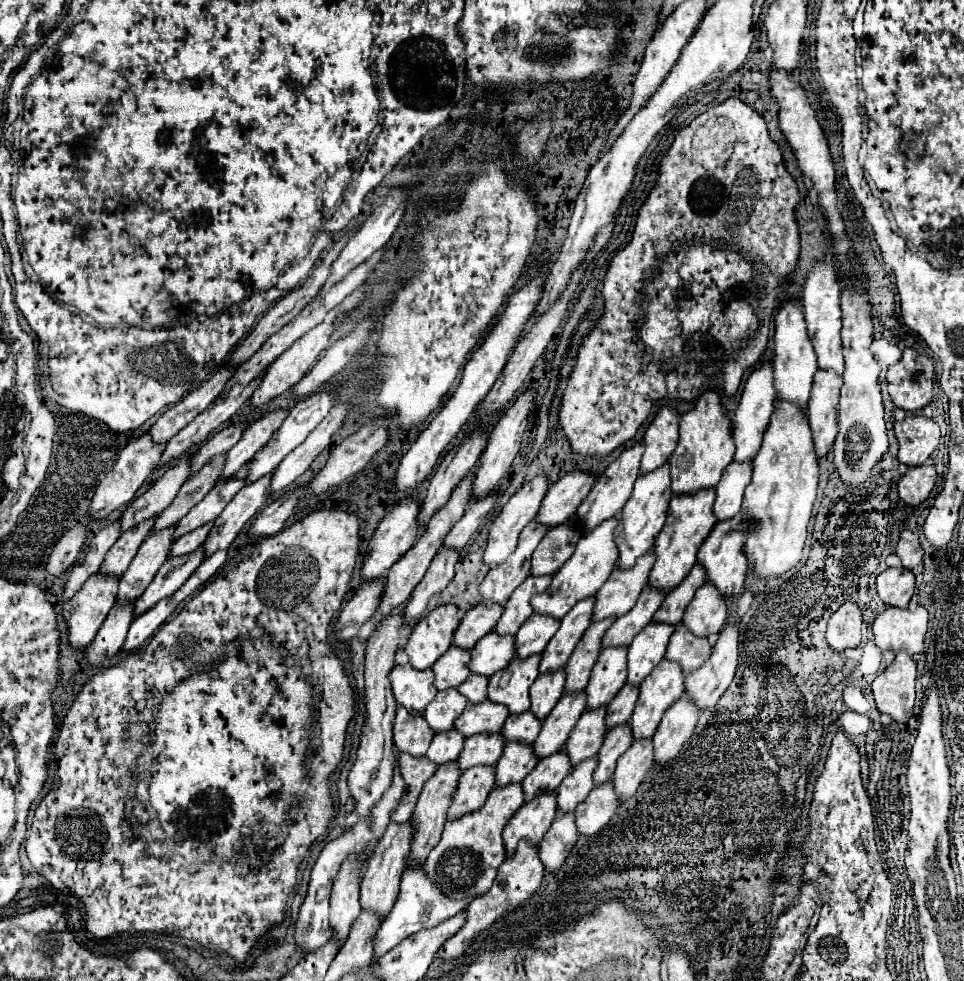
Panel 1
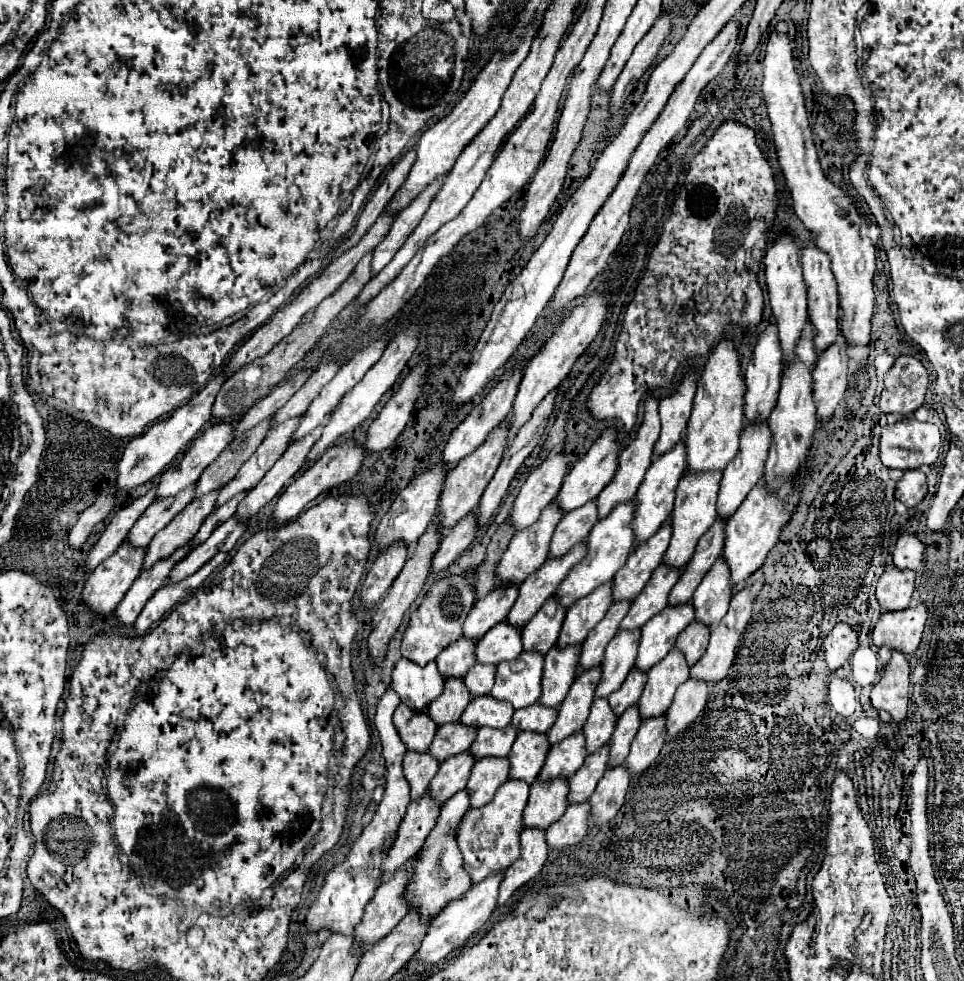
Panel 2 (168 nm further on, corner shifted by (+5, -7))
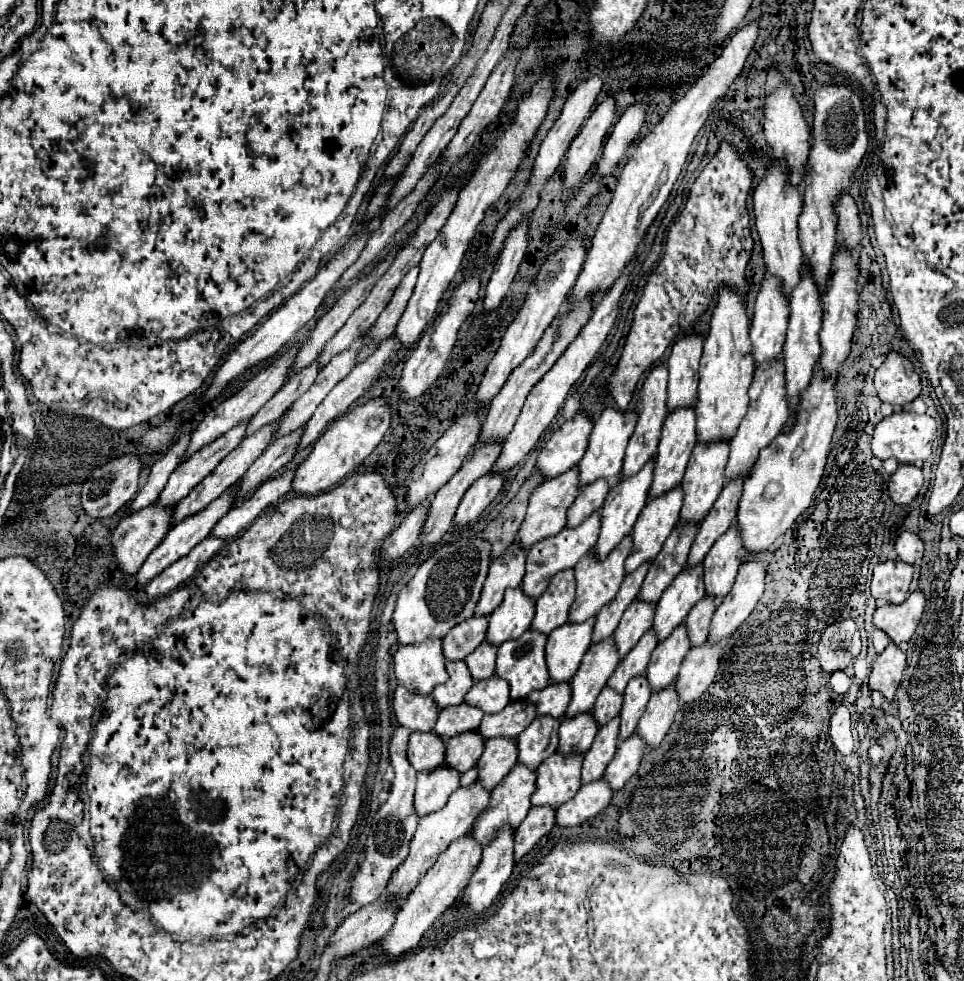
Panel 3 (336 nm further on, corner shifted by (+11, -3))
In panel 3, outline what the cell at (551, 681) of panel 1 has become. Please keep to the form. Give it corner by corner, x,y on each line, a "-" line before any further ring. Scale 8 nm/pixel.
596,617
586,619
584,623
564,623
560,629
548,635
546,661
552,683
572,679
592,643
594,621

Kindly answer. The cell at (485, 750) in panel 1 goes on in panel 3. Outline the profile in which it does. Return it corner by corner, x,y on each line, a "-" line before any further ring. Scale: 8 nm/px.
520,701
520,703
508,703
500,713
490,713
484,715
478,733
484,739
492,739
492,737
516,737
520,735
528,723
532,723
532,719
538,715
536,707
528,701

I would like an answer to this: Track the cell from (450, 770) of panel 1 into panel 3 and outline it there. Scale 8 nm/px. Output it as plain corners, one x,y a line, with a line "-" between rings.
466,731
446,743
446,763
460,773
472,769
484,751
484,739
478,731

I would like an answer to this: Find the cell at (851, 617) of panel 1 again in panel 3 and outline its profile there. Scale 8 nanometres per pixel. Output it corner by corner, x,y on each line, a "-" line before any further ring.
852,619
830,625
818,643
818,659
826,673
846,669
860,653
860,631

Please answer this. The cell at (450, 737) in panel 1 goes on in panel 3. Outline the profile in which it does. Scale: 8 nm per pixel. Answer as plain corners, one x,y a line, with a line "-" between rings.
460,703
454,707
444,707
438,715
438,723
434,731
444,739
452,739
454,735
460,735
464,731
474,731
480,725
484,711
478,707
472,707
468,703

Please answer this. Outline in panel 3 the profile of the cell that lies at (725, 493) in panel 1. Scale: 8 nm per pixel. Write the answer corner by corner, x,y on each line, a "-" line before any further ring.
782,357
772,359
770,363
762,363
756,367
754,381
750,387
750,407
746,417
742,419
736,435
730,441
730,461
726,465
726,479
734,479
740,473
752,469
754,461
758,459
758,451
772,443
772,439
782,433
786,421
790,417
790,407
784,391
784,361

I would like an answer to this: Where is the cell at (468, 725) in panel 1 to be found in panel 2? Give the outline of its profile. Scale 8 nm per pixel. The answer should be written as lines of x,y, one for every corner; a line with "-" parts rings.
478,697
472,699
466,707
466,711
460,717
460,723
480,729
480,727
492,727
492,729
504,729
512,719
514,709
510,703
498,703
496,699

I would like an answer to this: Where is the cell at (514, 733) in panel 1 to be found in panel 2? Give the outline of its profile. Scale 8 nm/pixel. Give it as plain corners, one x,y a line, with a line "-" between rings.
534,703
534,707
514,711
514,717
512,717
510,725
518,731
546,733
554,721
556,721
556,709
540,707
540,703

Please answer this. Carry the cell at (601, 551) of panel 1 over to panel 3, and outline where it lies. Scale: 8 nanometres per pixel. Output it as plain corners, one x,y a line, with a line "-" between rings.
650,459
636,475
620,479
610,489
610,493
616,493
616,495
610,495
604,501
604,505
602,505
602,531
600,531
598,543
594,547
596,553
598,553
598,557
606,557
632,531
632,527
634,527
640,511
644,509
644,505
648,501
648,487
652,485
652,471
654,471
654,459

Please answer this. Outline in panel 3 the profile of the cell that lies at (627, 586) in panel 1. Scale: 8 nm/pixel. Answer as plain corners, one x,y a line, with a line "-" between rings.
680,485
672,491
666,491
664,495
652,499
642,509
632,537
634,547
630,557
626,559
626,571
632,573
638,565
654,559
670,531
674,529
676,521
680,519
680,503
684,499
684,493
680,491

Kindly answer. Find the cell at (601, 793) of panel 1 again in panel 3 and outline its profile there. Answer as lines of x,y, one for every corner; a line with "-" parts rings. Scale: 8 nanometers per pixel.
632,733
628,739
620,741
618,751
604,773
604,777
608,779
608,783
614,791
622,789
624,783
638,771
642,755
644,755
644,747
646,747
646,743
638,733

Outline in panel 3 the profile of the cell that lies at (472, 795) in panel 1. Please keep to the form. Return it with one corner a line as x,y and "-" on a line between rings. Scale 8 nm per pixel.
488,739
478,761
478,779
486,789
494,789
516,763
516,739

